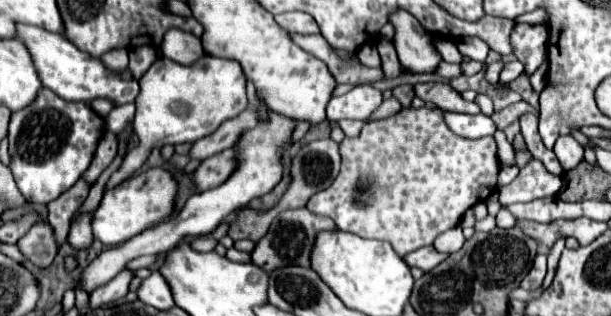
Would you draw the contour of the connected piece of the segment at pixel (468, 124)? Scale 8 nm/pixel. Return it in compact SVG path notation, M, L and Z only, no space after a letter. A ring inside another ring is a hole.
M444 113L444 119L446 119L448 127L460 137L480 139L480 137L496 133L496 123L488 115L482 115L482 113L478 113L478 115Z

